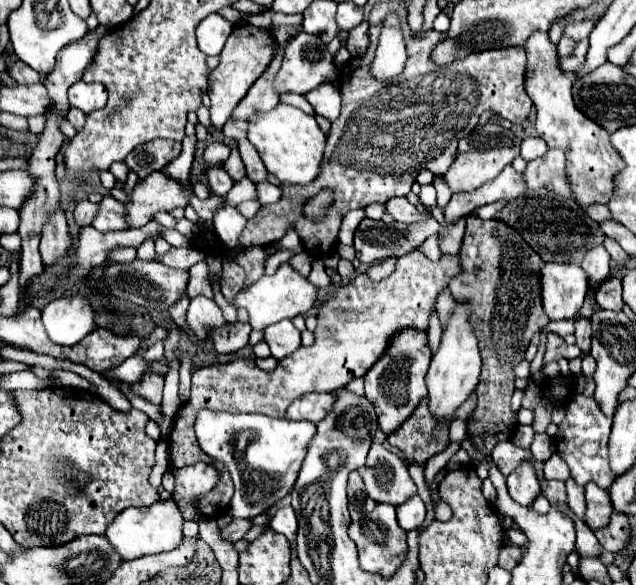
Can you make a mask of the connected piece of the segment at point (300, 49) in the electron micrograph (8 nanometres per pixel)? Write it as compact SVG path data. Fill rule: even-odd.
M301 31L299 35L295 35L285 49L285 57L283 57L283 65L281 71L275 77L275 89L279 93L299 93L305 95L307 91L315 89L317 85L325 83L325 81L335 81L337 79L337 69L333 63L333 55L327 51L327 45L321 43L321 39L317 39L315 35L309 35L305 31Z

